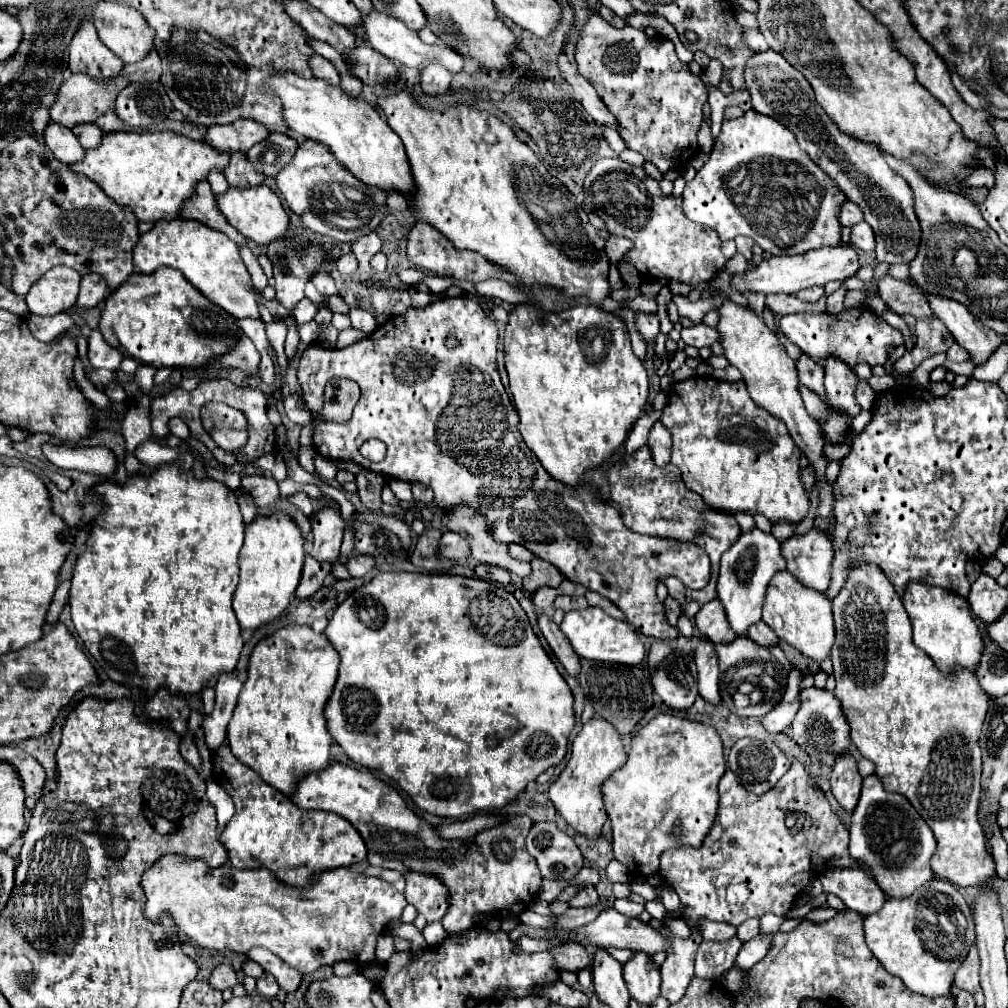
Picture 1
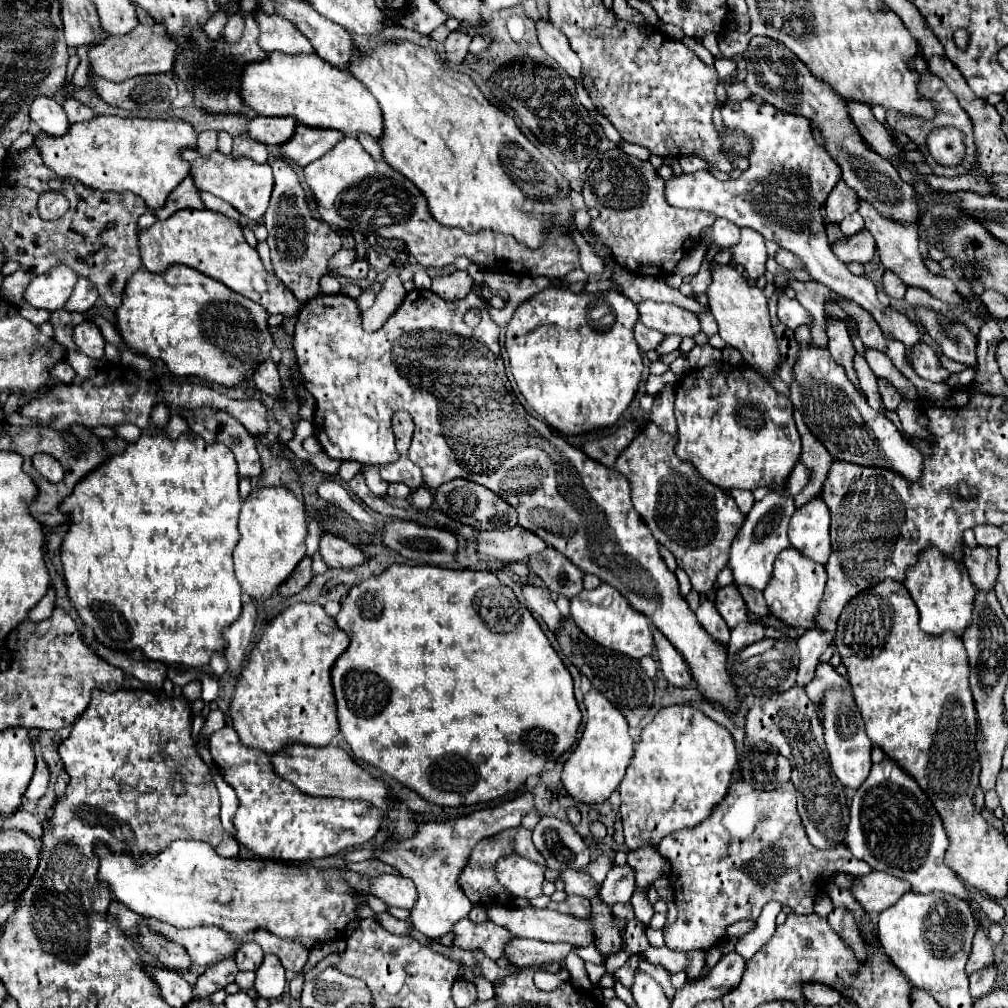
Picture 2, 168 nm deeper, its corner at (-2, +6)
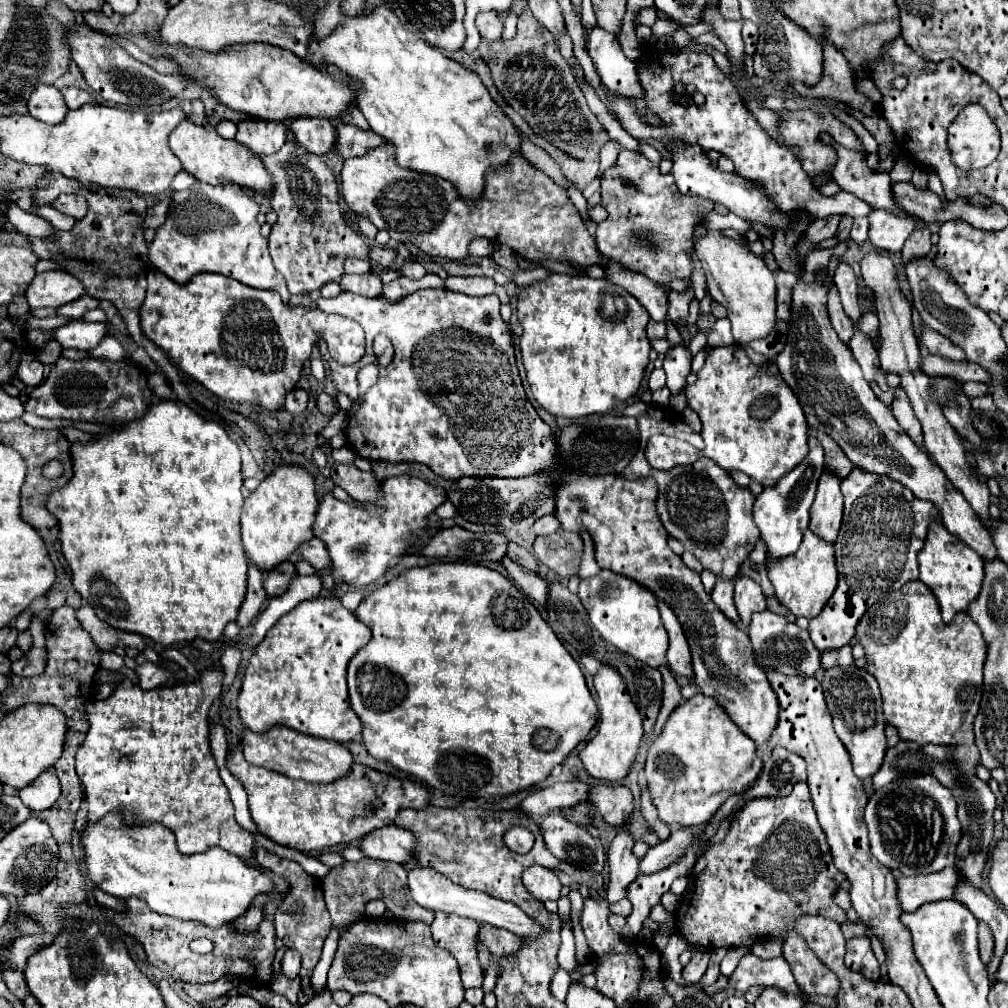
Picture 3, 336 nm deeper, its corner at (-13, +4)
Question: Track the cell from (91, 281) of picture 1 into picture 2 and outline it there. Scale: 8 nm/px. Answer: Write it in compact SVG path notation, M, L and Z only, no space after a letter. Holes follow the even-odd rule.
M79 279L77 285L75 285L75 291L73 291L73 295L71 295L71 299L69 299L67 305L65 305L65 309L85 313L87 309L95 307L97 299L99 299L99 293L97 293L95 285L89 283L89 279Z

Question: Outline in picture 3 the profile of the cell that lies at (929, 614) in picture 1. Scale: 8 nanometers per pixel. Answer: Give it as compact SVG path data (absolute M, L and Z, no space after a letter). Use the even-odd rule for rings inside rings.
M932 521L932 525L928 527L924 547L918 553L918 563L920 563L920 581L926 583L936 595L946 623L952 621L952 617L958 611L968 609L968 603L980 593L980 585L984 577L982 557L974 549L958 541L958 537L952 537L948 529L944 529L942 521Z

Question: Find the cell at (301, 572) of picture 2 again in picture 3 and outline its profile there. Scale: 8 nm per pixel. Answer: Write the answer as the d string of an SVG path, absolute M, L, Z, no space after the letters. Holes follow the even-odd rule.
M284 561L284 565L280 565L280 569L272 569L272 573L266 573L264 579L264 591L268 597L276 597L282 595L286 591L288 581L296 575L296 569L292 563Z

